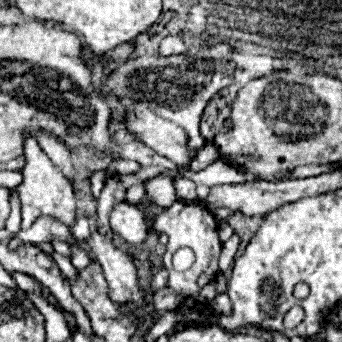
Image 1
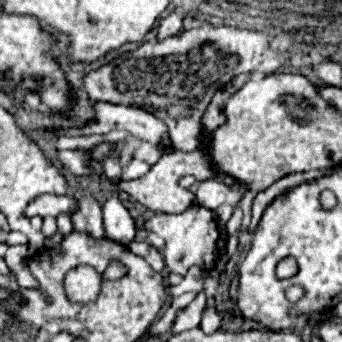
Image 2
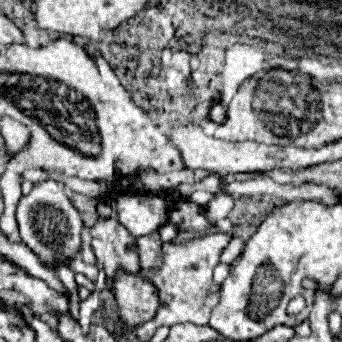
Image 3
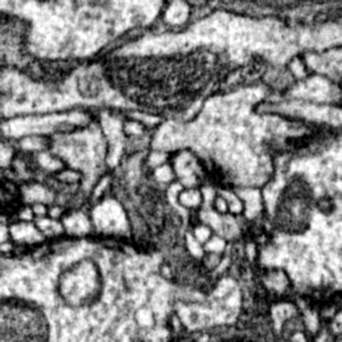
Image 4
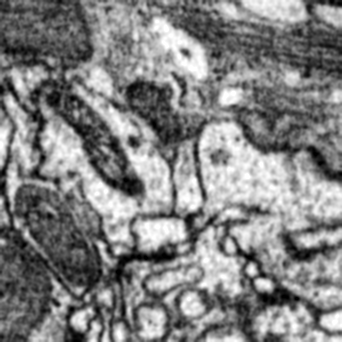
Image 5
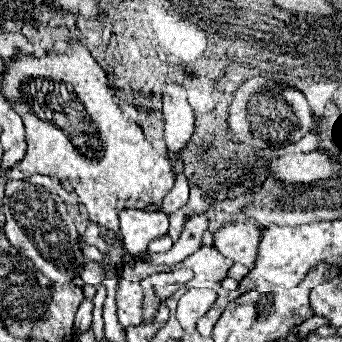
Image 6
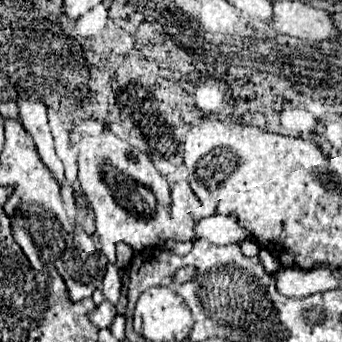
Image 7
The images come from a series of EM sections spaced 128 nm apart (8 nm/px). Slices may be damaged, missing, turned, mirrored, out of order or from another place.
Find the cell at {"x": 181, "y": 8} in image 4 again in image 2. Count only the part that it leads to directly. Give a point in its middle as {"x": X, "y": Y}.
{"x": 172, "y": 24}

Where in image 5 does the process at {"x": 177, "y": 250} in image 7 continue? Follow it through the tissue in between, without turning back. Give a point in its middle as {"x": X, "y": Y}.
{"x": 293, "y": 193}

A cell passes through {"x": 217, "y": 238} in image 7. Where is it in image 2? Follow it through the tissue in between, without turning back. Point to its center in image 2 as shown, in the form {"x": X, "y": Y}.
{"x": 118, "y": 224}

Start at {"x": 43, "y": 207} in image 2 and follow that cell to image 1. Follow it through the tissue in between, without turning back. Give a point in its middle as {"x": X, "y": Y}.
{"x": 81, "y": 230}

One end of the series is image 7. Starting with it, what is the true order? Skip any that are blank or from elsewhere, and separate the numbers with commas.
7, 5, 6, 3, 1, 2, 4

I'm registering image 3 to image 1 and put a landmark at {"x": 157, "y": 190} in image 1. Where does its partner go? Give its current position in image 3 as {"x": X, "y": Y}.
{"x": 157, "y": 181}

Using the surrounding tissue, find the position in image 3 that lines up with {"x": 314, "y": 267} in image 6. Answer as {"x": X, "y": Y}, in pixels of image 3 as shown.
{"x": 322, "y": 258}

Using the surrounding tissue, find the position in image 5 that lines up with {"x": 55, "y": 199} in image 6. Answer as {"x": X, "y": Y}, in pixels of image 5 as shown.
{"x": 63, "y": 199}

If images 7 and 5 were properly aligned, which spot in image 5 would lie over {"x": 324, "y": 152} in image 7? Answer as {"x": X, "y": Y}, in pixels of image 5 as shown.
{"x": 333, "y": 149}

